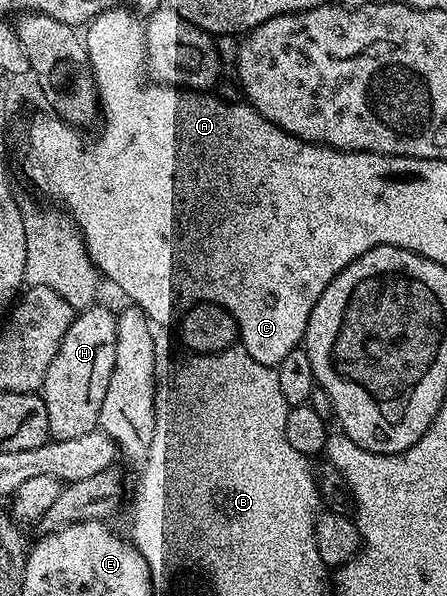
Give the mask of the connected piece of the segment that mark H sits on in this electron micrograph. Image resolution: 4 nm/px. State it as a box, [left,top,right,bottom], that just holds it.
[42,302,116,440]

